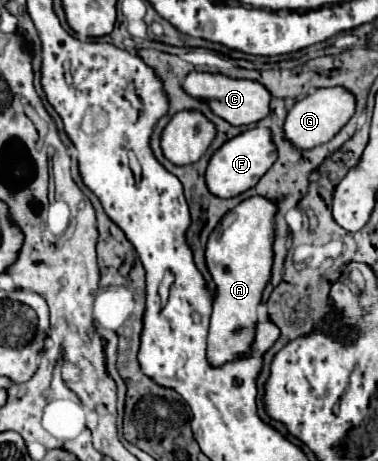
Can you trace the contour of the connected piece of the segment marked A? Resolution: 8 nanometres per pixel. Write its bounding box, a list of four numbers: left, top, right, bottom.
[206,197,276,367]

